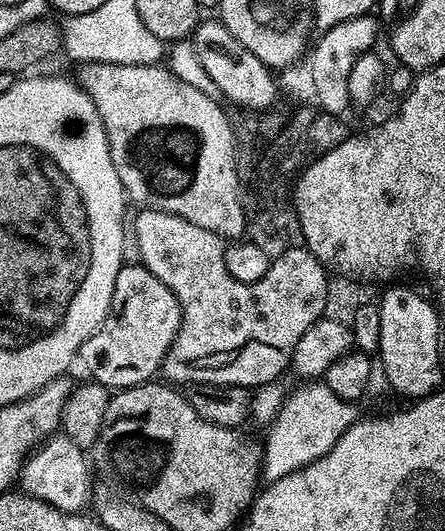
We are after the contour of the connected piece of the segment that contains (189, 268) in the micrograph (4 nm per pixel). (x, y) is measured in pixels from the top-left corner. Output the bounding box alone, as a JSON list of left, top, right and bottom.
[137,208,328,390]

